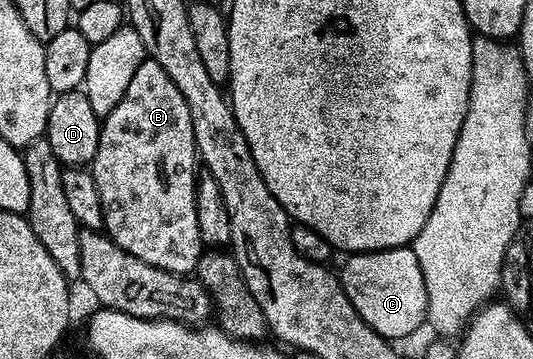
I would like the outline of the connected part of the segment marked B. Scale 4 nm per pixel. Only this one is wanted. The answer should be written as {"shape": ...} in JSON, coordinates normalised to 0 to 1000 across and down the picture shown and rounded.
{"shape":[[[274,162],[253,195],[253,217],[246,217],[246,240],[238,240],[238,262],[231,262],[231,284],[208,306],[205,323],[195,326],[189,348],[189,382],[186,384],[186,418],[178,429],[171,476],[178,496],[178,518],[186,518],[186,563],[193,563],[193,607],[197,610],[195,643],[238,708],[253,708],[253,719],[268,719],[283,741],[298,741],[298,752],[332,758],[340,769],[351,769],[370,755],[370,733],[381,699],[381,682],[373,663],[373,596],[370,593],[370,496],[373,487],[373,437],[370,398],[358,351],[358,306],[351,306],[351,284],[343,262],[336,262],[336,240],[313,217],[313,195],[298,184],[298,173]]]}

